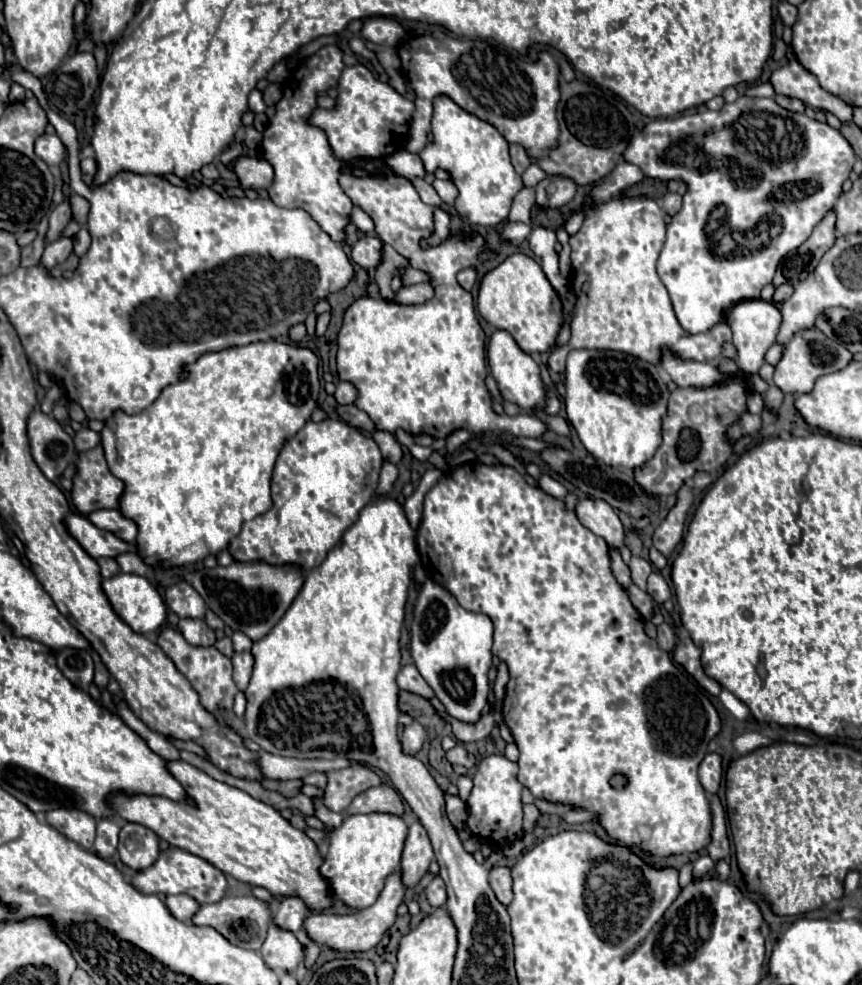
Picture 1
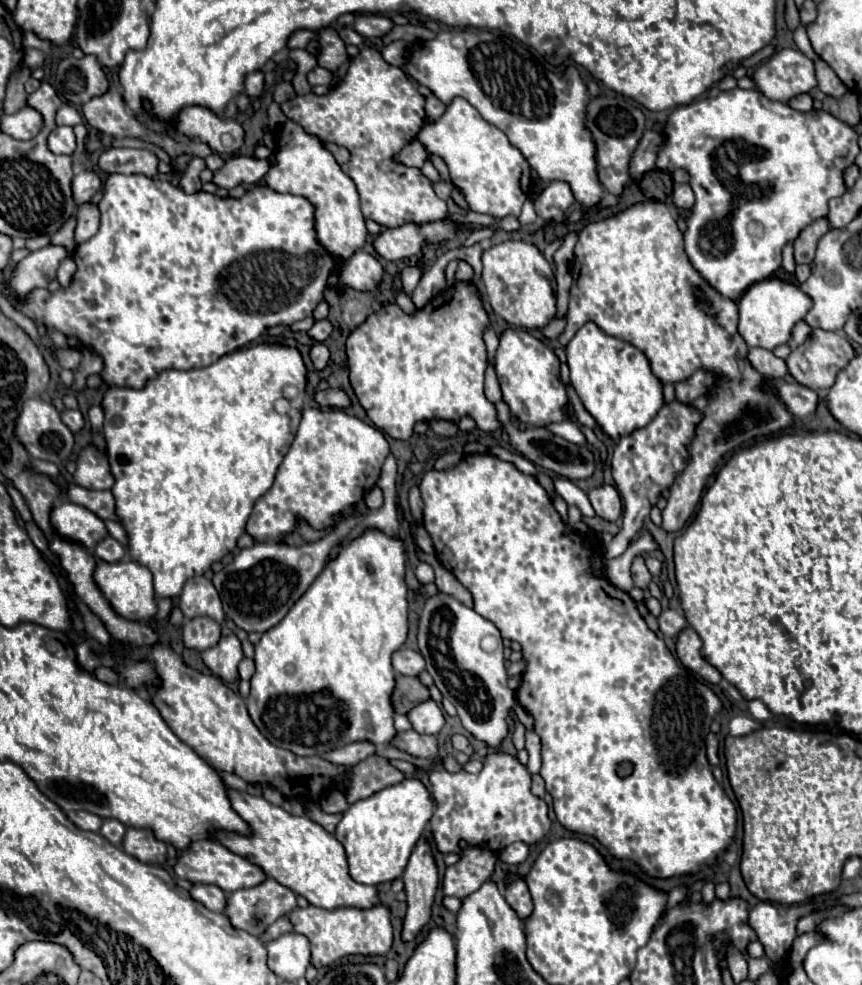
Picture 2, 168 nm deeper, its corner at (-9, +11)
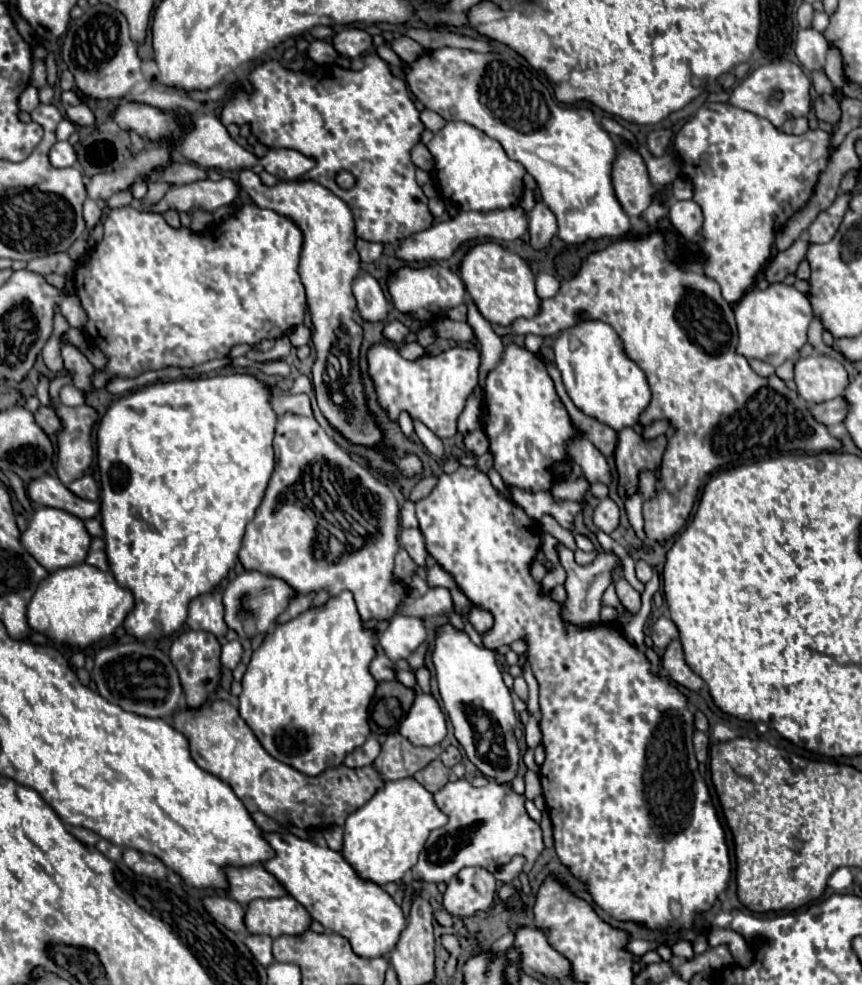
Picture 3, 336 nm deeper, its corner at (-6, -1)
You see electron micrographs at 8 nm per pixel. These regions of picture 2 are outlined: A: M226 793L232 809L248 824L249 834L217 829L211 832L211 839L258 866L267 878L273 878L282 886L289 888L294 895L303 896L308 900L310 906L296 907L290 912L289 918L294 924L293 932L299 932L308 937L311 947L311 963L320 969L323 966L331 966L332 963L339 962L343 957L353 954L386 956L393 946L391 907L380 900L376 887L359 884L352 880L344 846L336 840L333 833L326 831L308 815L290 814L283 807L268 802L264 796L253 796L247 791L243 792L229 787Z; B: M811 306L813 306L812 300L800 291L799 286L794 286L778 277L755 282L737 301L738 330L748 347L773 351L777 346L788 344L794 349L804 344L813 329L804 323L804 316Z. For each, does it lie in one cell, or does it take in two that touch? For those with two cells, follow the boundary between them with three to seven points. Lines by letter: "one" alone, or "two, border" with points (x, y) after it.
A: two, border (381, 902), (369, 907), (338, 906), (332, 909), (309, 904)
B: two, border (803, 319), (799, 319), (791, 327), (788, 343)

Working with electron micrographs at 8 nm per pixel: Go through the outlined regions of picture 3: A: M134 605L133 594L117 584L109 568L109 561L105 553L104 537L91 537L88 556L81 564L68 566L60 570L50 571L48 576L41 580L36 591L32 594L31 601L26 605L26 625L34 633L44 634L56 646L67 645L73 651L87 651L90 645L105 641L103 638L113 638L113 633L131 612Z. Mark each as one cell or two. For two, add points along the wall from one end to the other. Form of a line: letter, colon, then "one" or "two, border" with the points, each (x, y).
A: two, border (83, 561), (96, 567), (109, 571)

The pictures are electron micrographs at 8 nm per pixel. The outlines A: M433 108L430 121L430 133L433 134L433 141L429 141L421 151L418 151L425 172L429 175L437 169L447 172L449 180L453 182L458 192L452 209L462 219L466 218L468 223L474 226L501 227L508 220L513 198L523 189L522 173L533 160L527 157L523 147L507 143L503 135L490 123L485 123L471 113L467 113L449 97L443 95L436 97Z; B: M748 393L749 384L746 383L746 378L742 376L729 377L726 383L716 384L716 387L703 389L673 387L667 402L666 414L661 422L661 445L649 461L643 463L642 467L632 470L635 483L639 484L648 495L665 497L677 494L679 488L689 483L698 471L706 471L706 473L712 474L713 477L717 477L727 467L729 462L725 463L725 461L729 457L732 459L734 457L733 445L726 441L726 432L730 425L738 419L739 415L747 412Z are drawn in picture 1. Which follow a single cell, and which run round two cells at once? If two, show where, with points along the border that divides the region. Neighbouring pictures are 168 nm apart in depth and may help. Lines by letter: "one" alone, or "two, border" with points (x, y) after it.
A: two, border (510, 144), (508, 146), (510, 163), (514, 170), (521, 174)
B: one

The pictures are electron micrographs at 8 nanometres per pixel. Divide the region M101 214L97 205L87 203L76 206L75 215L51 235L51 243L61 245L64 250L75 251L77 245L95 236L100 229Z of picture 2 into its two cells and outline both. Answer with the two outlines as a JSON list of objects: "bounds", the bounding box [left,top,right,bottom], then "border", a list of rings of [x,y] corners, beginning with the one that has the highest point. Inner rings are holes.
[{"bounds":[74,203,101,245],"border":[[[87,203],[76,206],[75,216],[77,218],[76,229],[74,231],[75,244],[80,245],[95,236],[100,229],[101,214],[97,205]]]},{"bounds":[51,215,77,251],"border":[[[75,215],[68,218],[64,224],[51,235],[51,243],[61,245],[64,250],[75,251],[77,244],[74,241],[74,231],[76,229],[77,218]]]}]

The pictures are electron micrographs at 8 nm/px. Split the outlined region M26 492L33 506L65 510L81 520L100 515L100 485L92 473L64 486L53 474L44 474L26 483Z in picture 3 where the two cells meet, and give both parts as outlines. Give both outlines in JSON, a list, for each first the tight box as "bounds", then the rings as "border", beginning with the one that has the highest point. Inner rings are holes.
[{"bounds":[26,473,100,521],"border":[[[54,473],[44,474],[26,483],[26,492],[33,506],[65,510],[84,521],[100,515],[100,501],[92,502],[74,496]]]},{"bounds":[68,473,100,502],"border":[[[87,473],[78,480],[74,480],[68,484],[69,491],[73,492],[74,496],[92,502],[100,501],[100,485],[96,482],[92,473]]]}]

